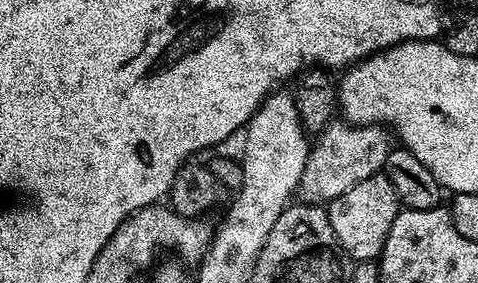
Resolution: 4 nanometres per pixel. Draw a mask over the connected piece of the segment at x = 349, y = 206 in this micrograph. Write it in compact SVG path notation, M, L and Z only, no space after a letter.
M377 174L358 182L358 186L350 186L346 194L331 200L326 211L345 257L359 262L379 257L386 246L386 234L390 234L390 226L394 226L394 218L402 211L402 205L394 186L390 186L390 178Z

